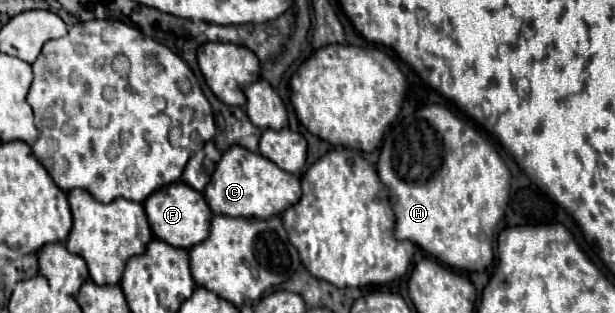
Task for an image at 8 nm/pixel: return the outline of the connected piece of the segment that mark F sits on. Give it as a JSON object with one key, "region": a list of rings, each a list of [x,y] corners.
{"region":[[[181,181],[171,183],[171,185],[155,191],[143,205],[147,211],[151,231],[157,239],[163,239],[165,243],[171,243],[173,247],[179,247],[179,249],[191,249],[193,245],[207,239],[213,211],[209,209],[205,197],[199,191],[195,191],[193,187],[187,187]]]}

